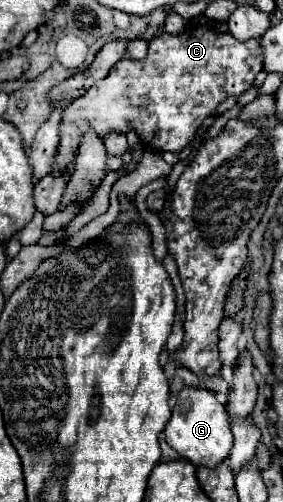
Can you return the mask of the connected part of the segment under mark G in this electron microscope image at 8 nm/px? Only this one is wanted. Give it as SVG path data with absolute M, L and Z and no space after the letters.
M186 386L178 392L176 404L172 406L172 418L164 428L166 442L194 466L214 468L228 458L234 438L230 432L230 422L226 418L226 408L216 400L216 394L204 388Z

